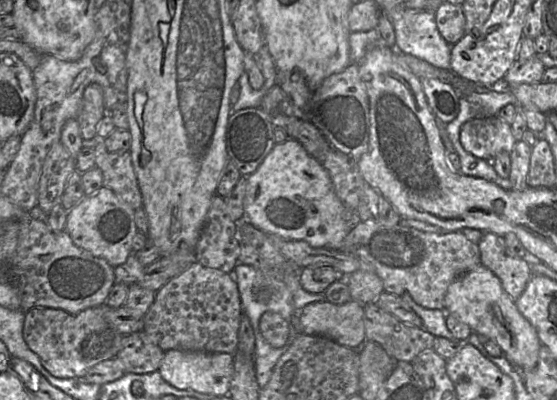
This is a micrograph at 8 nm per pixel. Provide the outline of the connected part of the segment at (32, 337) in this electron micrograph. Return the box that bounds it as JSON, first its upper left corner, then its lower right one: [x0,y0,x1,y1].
[23,304,122,378]

